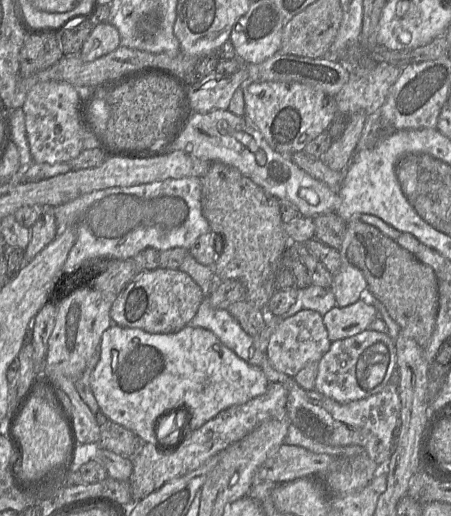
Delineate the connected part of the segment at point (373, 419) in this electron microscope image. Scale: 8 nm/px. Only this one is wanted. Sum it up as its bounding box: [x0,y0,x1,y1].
[258,353,401,465]

